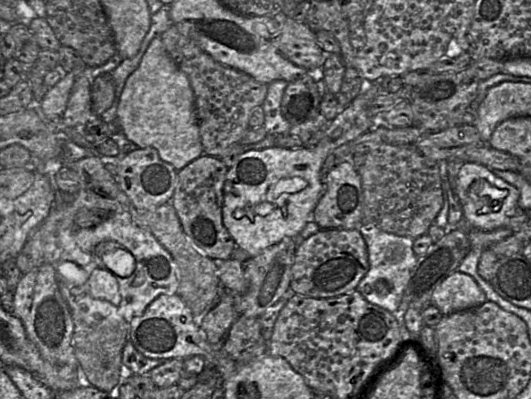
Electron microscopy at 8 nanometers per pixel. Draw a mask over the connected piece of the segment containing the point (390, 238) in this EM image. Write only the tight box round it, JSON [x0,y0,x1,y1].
[356,223,417,313]

